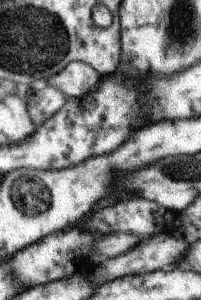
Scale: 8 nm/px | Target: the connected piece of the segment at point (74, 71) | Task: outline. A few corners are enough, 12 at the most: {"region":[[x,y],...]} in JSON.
{"region":[[82,61],[69,62],[47,85],[79,99],[100,75]]}

